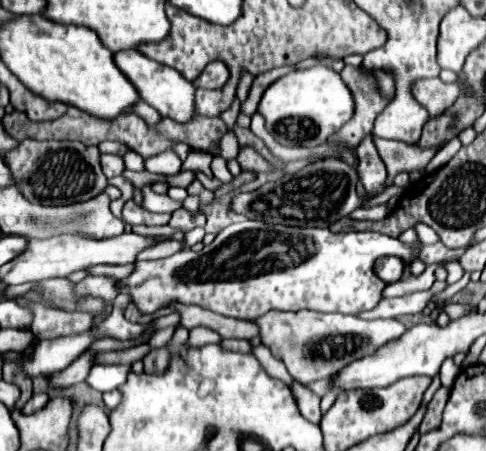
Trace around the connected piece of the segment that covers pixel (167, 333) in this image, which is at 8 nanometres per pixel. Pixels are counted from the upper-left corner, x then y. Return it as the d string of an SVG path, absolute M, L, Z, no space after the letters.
M166 327L166 329L160 329L160 331L156 331L152 337L150 337L150 341L148 341L148 345L152 347L152 349L158 349L158 347L164 347L168 341L170 341L170 337L172 337L172 333L174 333L174 329L176 327Z

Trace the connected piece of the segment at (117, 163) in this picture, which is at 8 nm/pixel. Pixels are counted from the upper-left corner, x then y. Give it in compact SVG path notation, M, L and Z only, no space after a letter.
M102 155L100 157L100 163L102 163L102 171L104 175L110 179L114 175L120 175L124 171L124 161L122 157L116 157L116 155Z

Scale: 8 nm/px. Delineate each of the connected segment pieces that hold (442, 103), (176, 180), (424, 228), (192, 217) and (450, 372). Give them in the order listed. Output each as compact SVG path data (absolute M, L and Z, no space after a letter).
M424 79L412 84L412 93L430 113L430 117L442 113L456 99L456 83L444 83L436 79Z
M180 171L178 175L170 177L170 185L180 185L180 187L188 187L192 181L196 179L196 171Z
M419 223L414 229L416 230L418 237L420 237L420 241L424 241L424 243L428 243L428 245L438 241L438 235L436 235L428 225Z
M178 209L178 211L172 213L172 219L170 219L168 225L186 233L186 231L198 227L198 225L204 225L204 223L206 223L206 217L200 211L198 213L188 213L186 209Z
M452 358L446 359L439 371L441 385L451 388L459 372L460 368L453 362Z

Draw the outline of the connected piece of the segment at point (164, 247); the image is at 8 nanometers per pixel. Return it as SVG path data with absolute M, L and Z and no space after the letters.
M192 233L184 235L182 241L176 241L176 239L168 239L168 241L162 241L162 243L156 243L144 251L140 251L136 257L138 259L162 259L162 257L168 257L168 255L174 255L176 251L182 251L184 247L192 245L190 241L200 241L198 237L192 237Z

